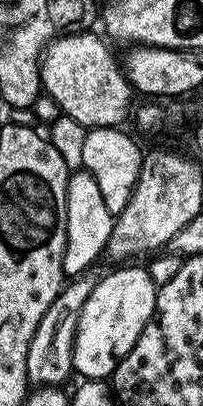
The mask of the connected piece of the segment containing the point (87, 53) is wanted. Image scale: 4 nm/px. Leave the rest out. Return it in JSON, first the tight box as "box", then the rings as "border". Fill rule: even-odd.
{"box":[42,32,132,127],"border":[[[71,32],[55,38],[42,51],[42,89],[56,100],[65,117],[76,120],[81,126],[121,127],[122,121],[125,118],[127,121],[132,114],[130,79],[126,77],[119,59],[117,62],[113,52],[106,47],[107,39],[90,33],[94,32]]]}

